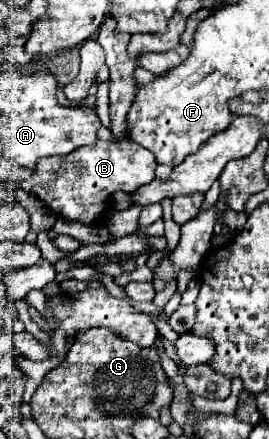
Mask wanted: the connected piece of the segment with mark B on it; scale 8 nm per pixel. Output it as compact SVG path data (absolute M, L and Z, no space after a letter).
M97 141L93 147L79 147L69 155L39 159L33 175L17 183L19 189L39 197L57 217L93 225L101 215L101 201L109 201L113 191L131 193L137 187L147 185L155 177L155 167L155 155L135 141Z

